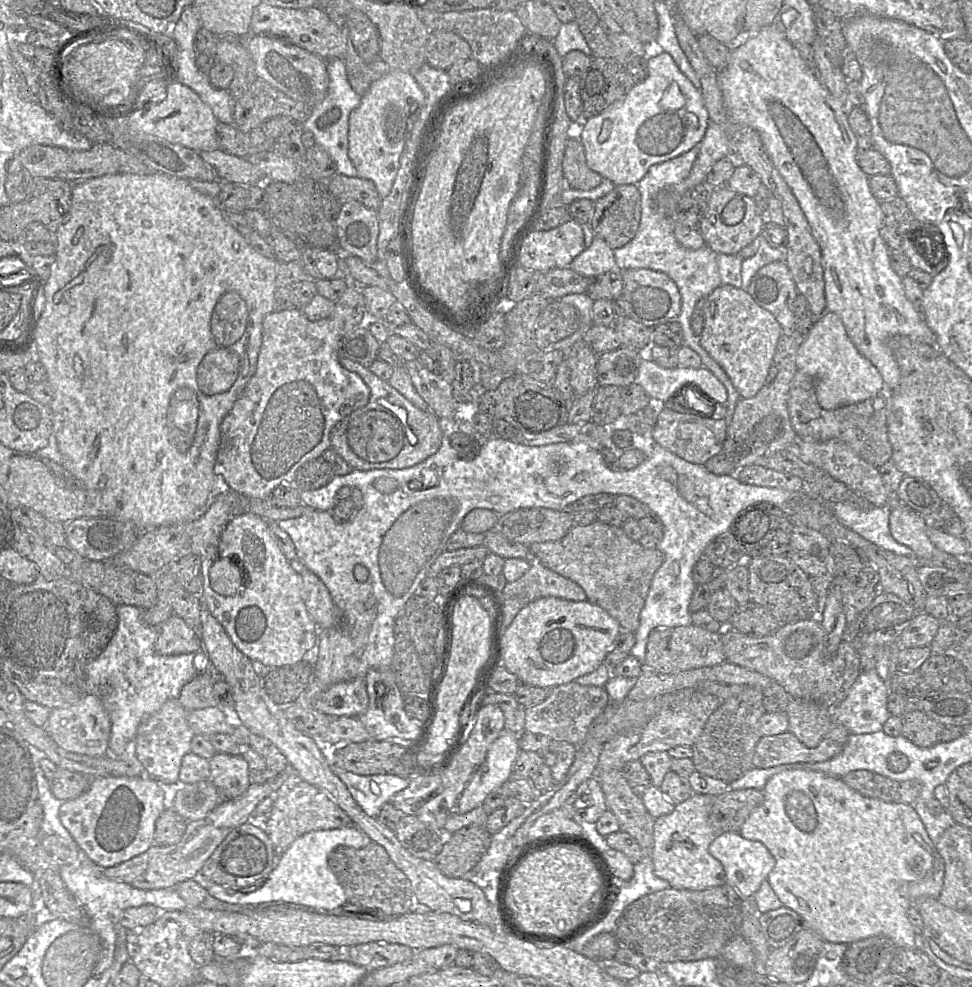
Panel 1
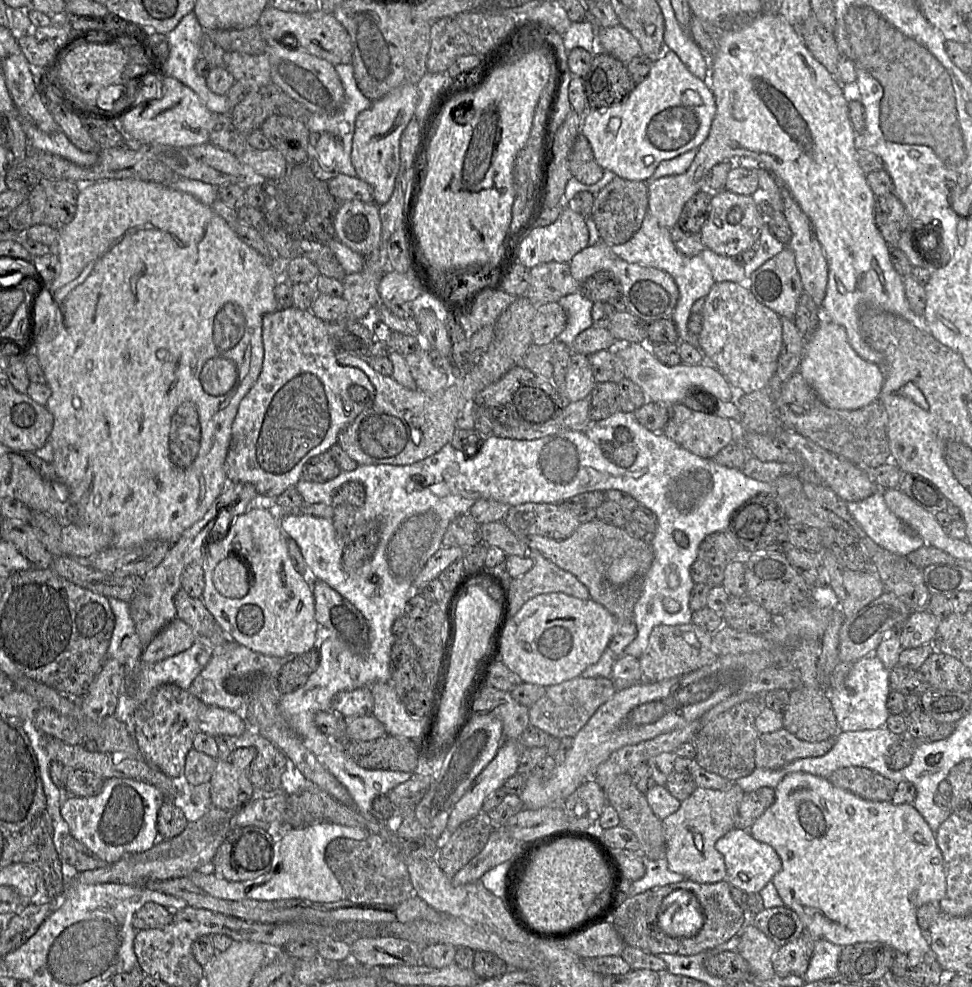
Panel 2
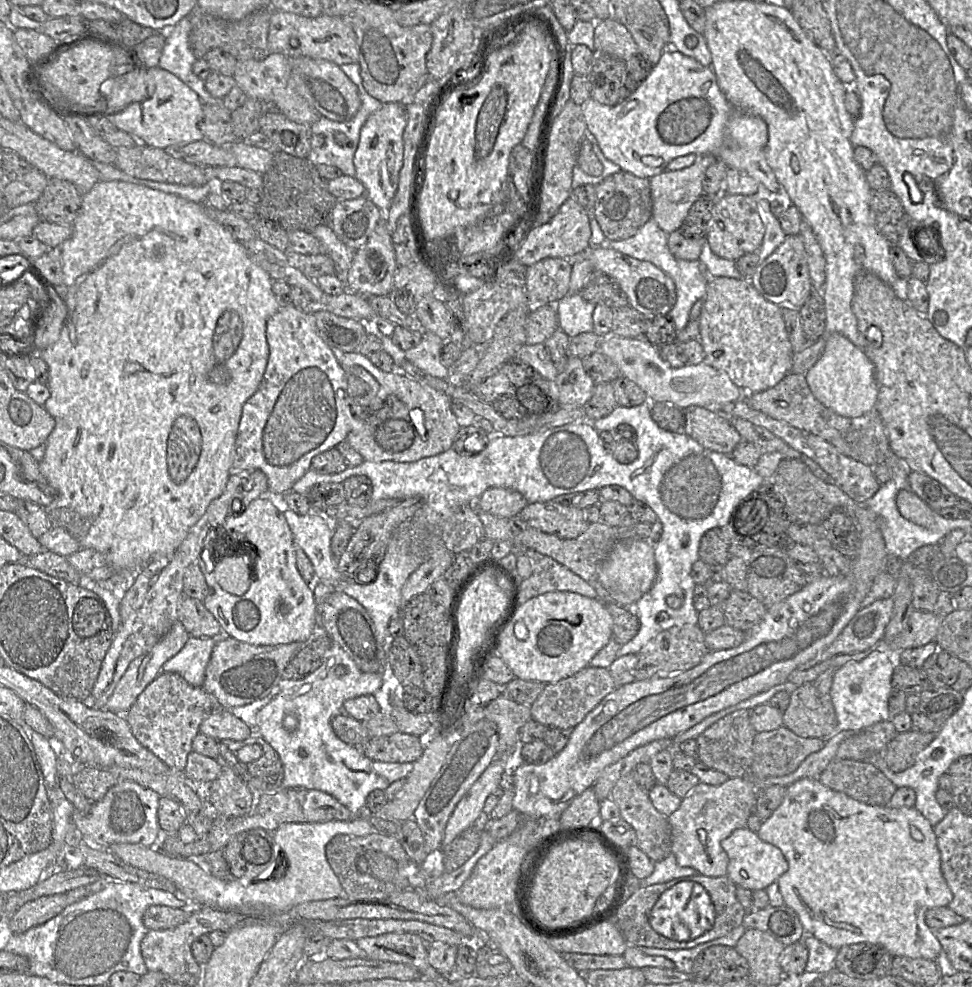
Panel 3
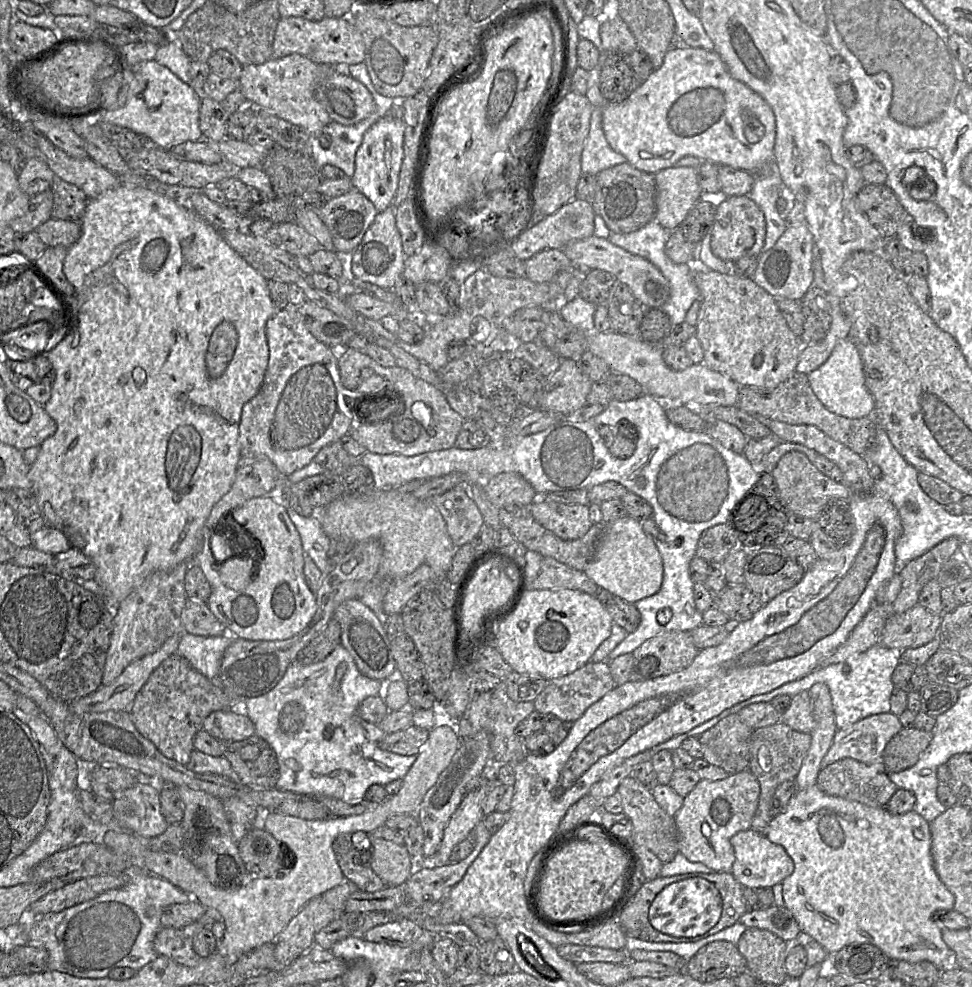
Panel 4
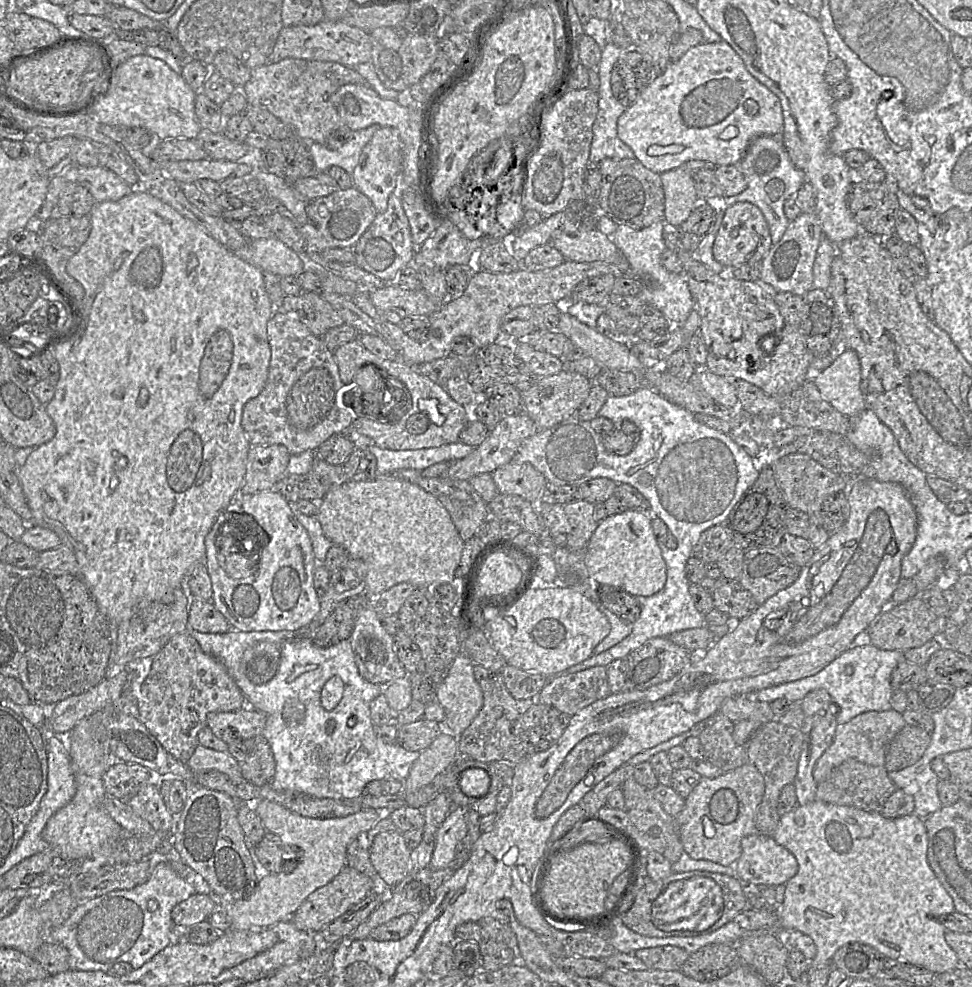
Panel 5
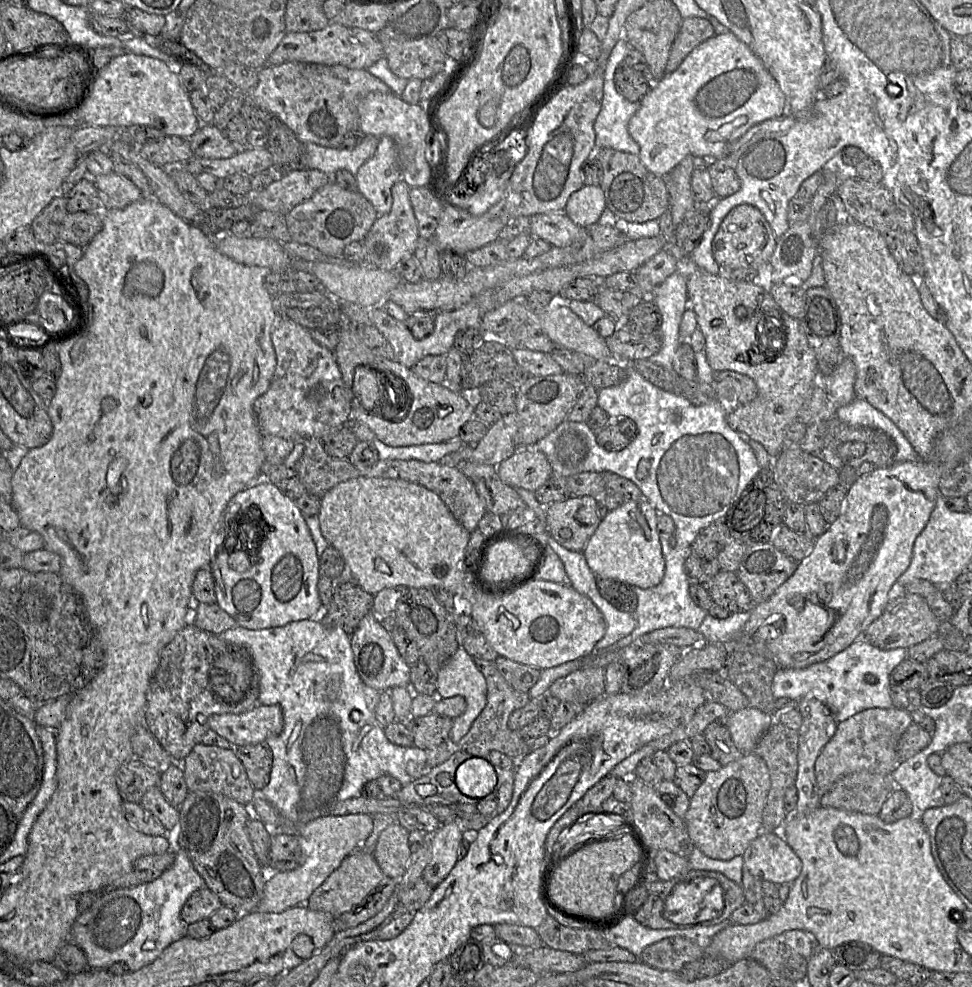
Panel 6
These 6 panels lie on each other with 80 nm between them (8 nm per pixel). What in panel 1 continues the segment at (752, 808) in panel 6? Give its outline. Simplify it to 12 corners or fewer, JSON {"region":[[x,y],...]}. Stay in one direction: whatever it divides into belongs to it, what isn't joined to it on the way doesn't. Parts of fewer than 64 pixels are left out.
{"region":[[713,795],[655,819],[650,858],[672,888],[726,883],[709,853]]}

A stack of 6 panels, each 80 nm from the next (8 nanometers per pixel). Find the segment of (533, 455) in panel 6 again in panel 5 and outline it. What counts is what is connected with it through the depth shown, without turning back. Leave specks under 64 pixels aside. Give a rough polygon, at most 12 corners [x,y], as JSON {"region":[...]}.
{"region":[[529,463],[492,472],[498,493],[540,502],[544,476]]}

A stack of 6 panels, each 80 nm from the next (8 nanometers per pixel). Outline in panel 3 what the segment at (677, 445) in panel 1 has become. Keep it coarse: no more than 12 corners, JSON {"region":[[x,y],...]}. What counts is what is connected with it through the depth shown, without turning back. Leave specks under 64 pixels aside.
{"region":[[702,407],[683,409],[684,432],[730,455],[742,437],[730,420]]}

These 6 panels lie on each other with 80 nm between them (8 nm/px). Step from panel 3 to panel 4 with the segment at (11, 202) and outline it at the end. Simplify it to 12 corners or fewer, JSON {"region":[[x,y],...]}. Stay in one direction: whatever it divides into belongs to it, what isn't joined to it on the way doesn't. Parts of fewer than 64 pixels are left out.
{"region":[[27,159],[18,172],[30,197],[50,189],[55,174],[44,162]]}

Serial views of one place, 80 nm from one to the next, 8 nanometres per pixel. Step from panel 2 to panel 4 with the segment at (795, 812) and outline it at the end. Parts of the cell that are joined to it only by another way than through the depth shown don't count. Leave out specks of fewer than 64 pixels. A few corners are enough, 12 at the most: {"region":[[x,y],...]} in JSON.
{"region":[[797,791],[765,836],[828,955],[943,971],[955,897],[914,810]]}

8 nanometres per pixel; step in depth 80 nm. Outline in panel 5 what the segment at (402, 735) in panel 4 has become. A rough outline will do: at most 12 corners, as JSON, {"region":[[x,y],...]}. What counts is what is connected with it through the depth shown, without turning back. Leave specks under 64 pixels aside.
{"region":[[425,719],[398,726],[397,744],[423,751],[443,731]]}

